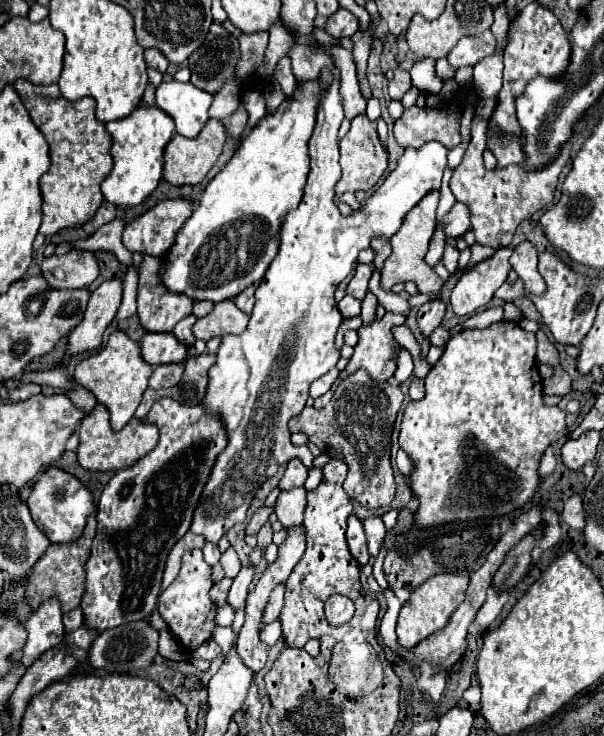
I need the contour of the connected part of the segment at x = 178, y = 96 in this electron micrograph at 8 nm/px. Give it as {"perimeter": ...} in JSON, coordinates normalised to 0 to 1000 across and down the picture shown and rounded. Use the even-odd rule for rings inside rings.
{"perimeter":[[[273,109],[273,111],[267,111],[257,120],[257,141],[273,155],[280,155],[286,160],[290,179],[300,182],[300,185],[310,185],[310,188],[323,188],[333,179],[333,174],[339,171],[339,166],[343,166],[343,149],[349,144],[349,136],[353,136],[349,128],[339,128],[336,122],[326,122],[316,111],[300,114],[293,109]]]}

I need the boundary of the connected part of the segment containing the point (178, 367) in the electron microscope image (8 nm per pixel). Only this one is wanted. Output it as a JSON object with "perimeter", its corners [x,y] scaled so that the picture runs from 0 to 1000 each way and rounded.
{"perimeter":[[[270,495],[270,497],[257,497],[253,500],[253,508],[250,508],[250,516],[247,516],[247,527],[253,530],[273,530],[273,527],[283,527],[290,524],[296,516],[300,516],[300,508],[303,508],[303,495]]]}

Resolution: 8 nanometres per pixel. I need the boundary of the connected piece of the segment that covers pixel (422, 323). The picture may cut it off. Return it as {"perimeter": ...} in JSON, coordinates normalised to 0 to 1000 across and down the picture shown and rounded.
{"perimeter":[[[714,408],[714,410],[707,410],[707,413],[700,413],[694,418],[690,435],[694,435],[694,446],[697,446],[697,451],[704,457],[710,457],[714,448],[720,448],[730,440],[730,435],[737,429],[737,421],[740,418],[737,418],[737,413],[730,408]]]}

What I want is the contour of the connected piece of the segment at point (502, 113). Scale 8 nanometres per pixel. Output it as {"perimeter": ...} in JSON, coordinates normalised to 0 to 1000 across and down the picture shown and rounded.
{"perimeter":[[[879,3],[873,5],[853,24],[846,41],[843,41],[843,57],[839,65],[833,71],[833,120],[823,130],[823,147],[813,158],[810,171],[823,179],[853,179],[863,193],[866,185],[859,182],[859,168],[853,160],[853,144],[849,144],[849,133],[859,130],[866,125],[866,120],[873,117],[873,111],[886,103],[906,103],[906,106],[925,106],[939,87],[942,87],[942,54],[939,54],[939,43],[932,41],[932,35],[925,33],[925,27],[902,11],[896,11],[892,5]]]}

